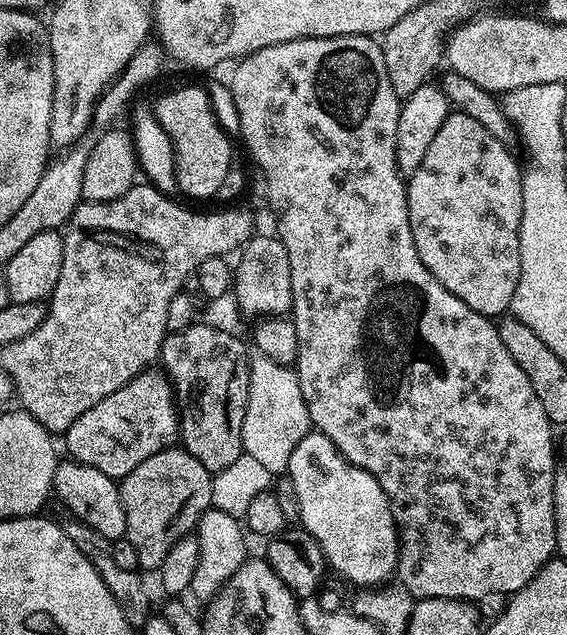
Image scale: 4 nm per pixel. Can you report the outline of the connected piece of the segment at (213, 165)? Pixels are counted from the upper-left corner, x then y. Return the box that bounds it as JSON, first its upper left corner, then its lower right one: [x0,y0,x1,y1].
[153,87,233,199]

